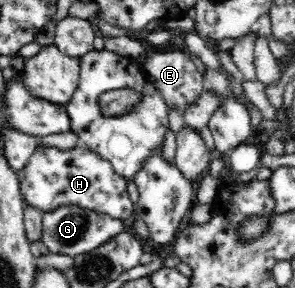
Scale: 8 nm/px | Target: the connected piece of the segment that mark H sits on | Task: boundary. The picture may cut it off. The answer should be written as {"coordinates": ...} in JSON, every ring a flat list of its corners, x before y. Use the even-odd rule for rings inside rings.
{"coordinates":[[83,145,72,150,37,148,17,175,23,199,40,212,52,212,60,207,80,207,120,220,135,215,125,178,114,170,112,163]]}

